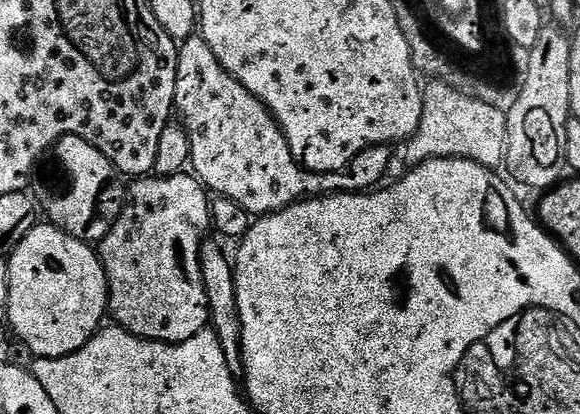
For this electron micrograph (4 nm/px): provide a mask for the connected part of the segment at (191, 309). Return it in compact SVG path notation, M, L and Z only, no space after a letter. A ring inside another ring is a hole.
M190 172L173 174L167 178L142 176L131 182L134 183L129 183L122 214L97 247L110 293L109 317L130 334L153 342L192 340L196 332L207 329L210 321L204 276L200 272L200 251L207 237L206 230L211 229L211 195Z

